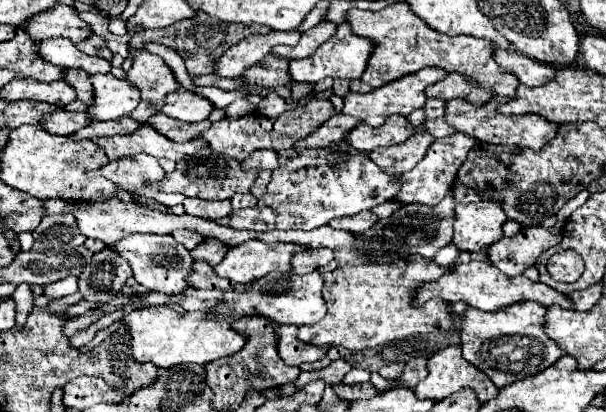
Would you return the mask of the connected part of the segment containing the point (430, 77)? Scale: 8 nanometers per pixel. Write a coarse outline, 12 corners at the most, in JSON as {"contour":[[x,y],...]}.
{"contour":[[422,69],[370,93],[350,91],[342,113],[380,127],[426,103],[446,71]]}

